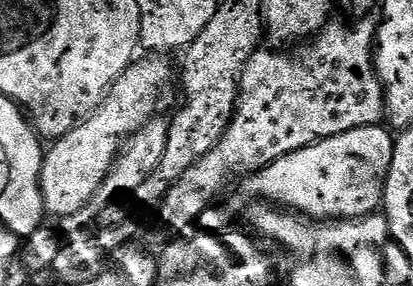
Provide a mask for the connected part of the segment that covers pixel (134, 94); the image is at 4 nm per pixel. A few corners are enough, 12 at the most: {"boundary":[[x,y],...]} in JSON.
{"boundary":[[136,60],[97,112],[50,142],[56,219],[92,204],[123,142],[171,97],[171,65]]}

